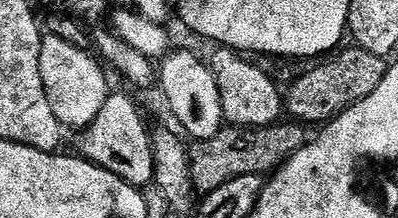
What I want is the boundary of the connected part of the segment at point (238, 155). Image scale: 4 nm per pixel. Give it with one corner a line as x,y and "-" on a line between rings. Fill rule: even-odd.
279,121
260,129
228,125
208,140
192,141
188,148
188,158
191,161
193,190
199,196
204,196
242,175
263,176
275,172
307,144
305,129
303,124
292,121

